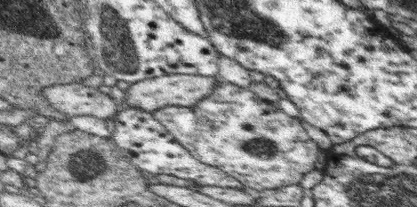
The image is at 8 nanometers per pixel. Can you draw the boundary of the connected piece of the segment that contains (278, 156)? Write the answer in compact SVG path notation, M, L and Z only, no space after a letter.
M220 78L213 93L200 100L195 106L165 106L154 110L152 115L199 162L215 166L253 191L300 185L306 172L320 167L317 154L321 149L307 135L307 131L299 124L297 117L291 117L279 107L271 106L268 101L257 97L248 88L239 88Z

